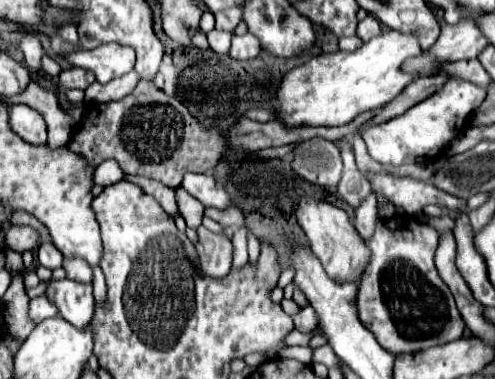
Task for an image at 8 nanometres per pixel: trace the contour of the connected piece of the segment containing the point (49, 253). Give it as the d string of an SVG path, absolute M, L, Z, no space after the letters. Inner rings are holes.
M49 242L41 244L39 250L37 250L37 260L41 266L49 268L49 270L55 270L55 268L61 268L61 262L63 262L63 254Z

